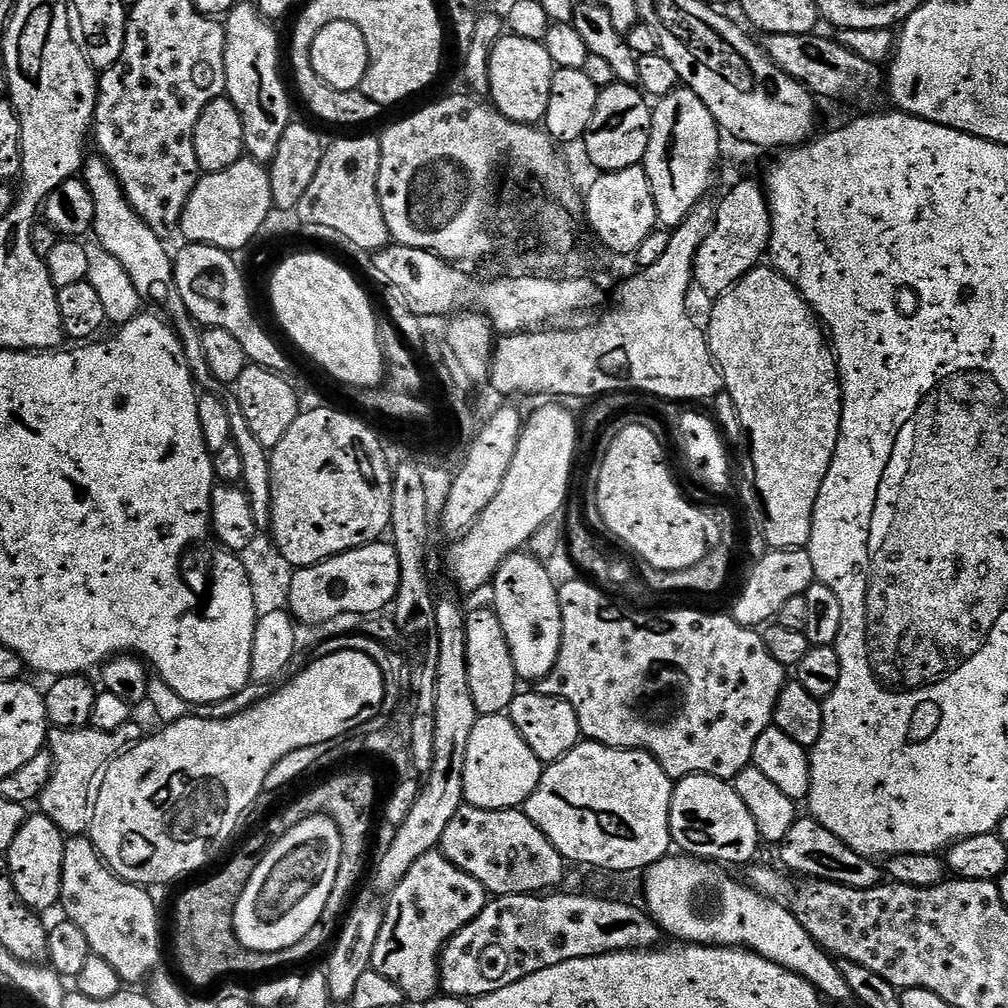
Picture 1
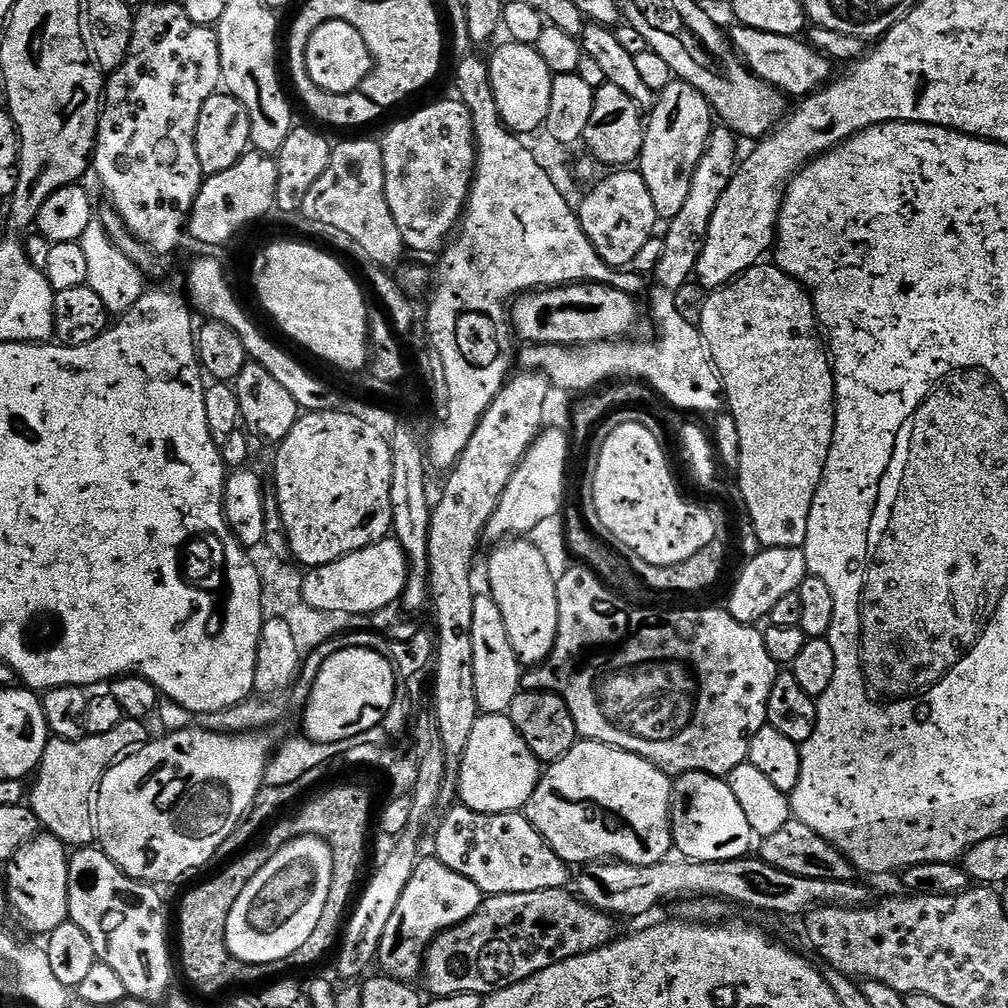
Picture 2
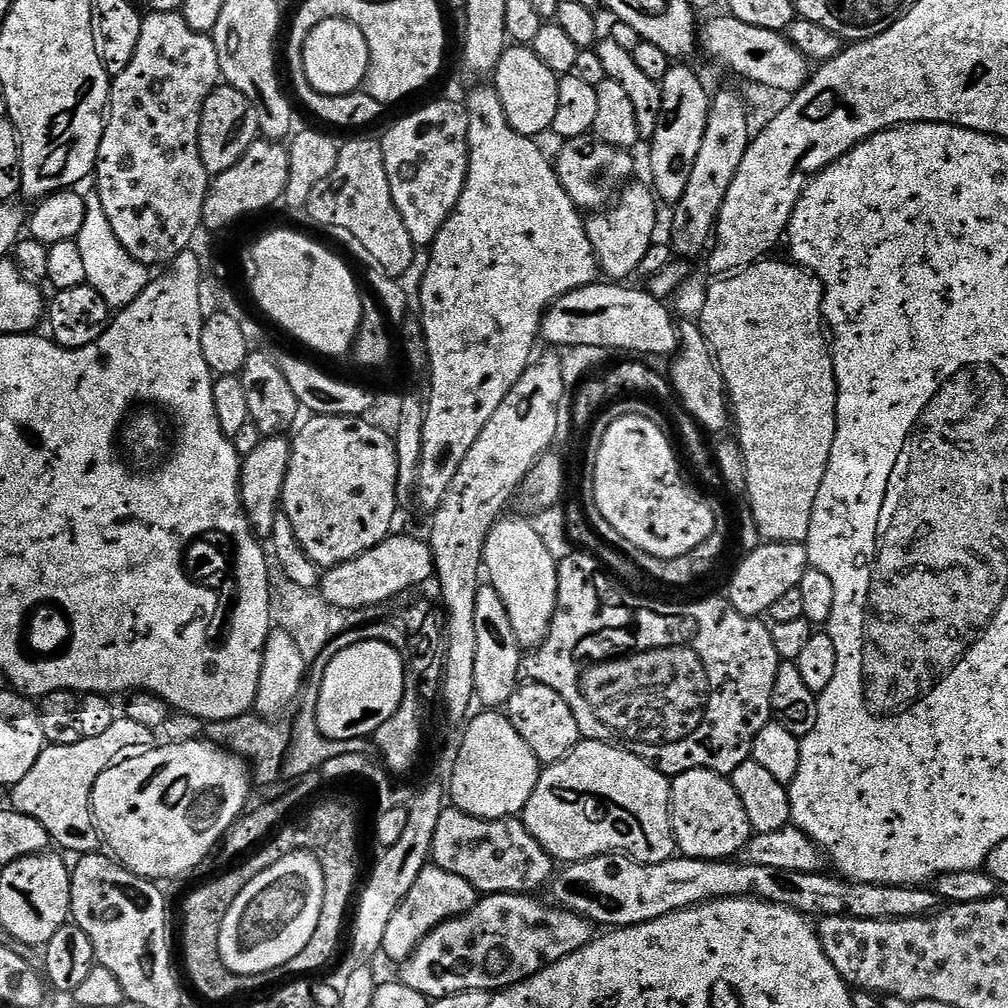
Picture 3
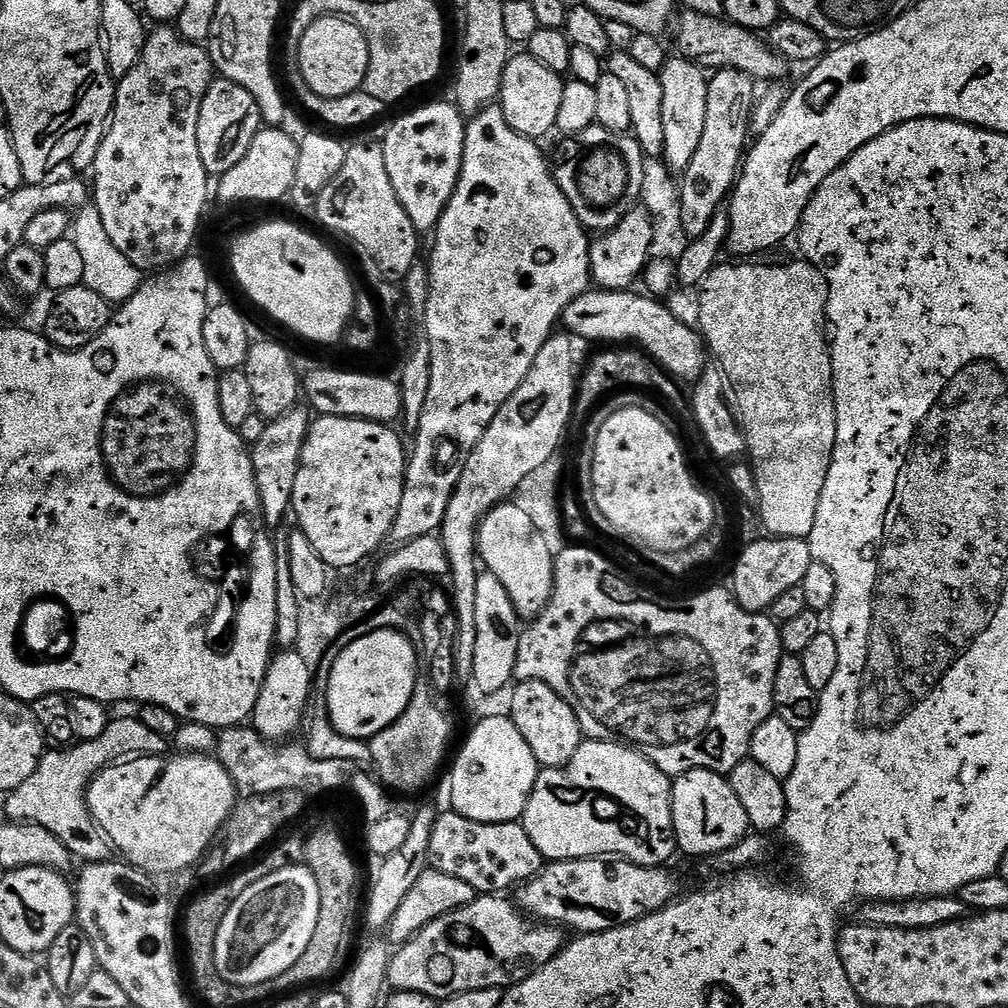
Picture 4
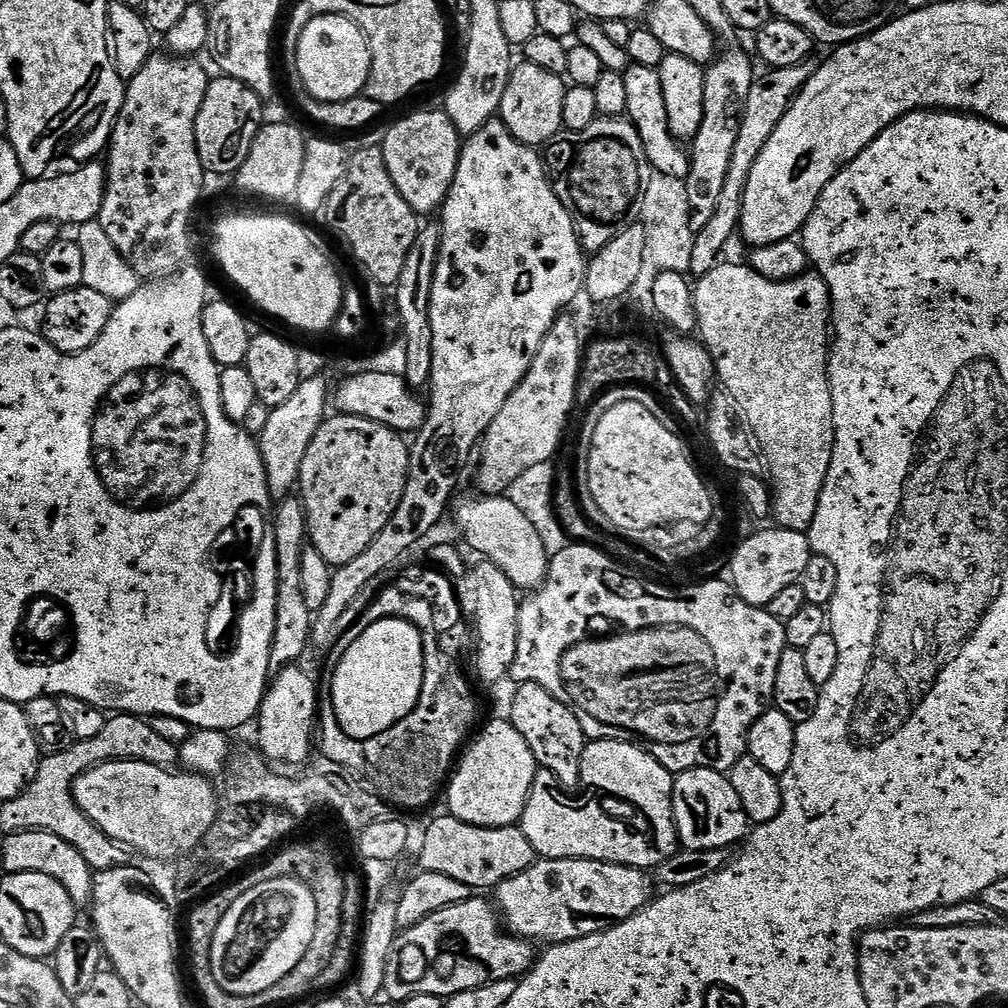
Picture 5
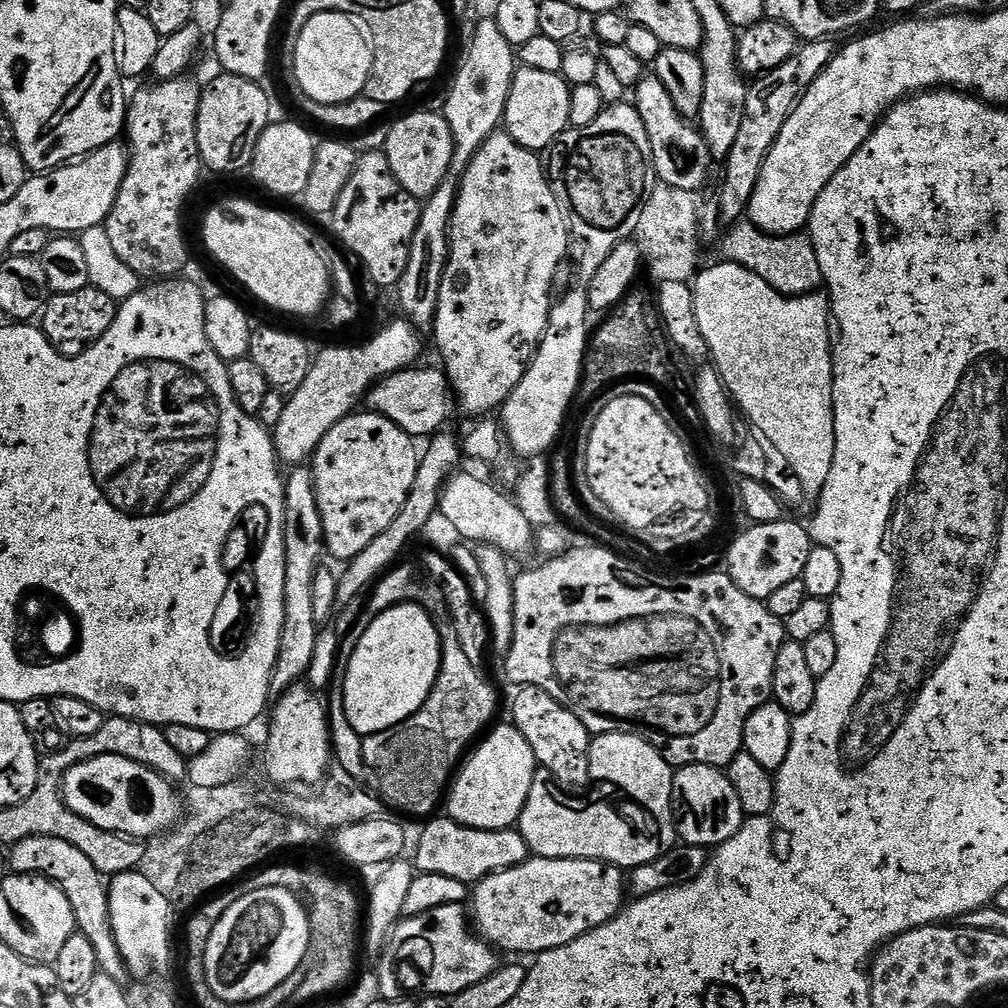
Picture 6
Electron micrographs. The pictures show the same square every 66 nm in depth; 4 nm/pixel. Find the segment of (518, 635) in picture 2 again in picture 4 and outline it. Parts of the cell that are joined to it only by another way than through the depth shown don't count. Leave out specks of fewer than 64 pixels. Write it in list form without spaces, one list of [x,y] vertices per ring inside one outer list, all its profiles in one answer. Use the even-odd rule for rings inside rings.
[[[505,502],[499,504],[499,506],[496,508],[491,508],[491,510],[489,510],[487,514],[484,515],[483,520],[480,522],[480,527],[476,534],[476,546],[478,549],[479,563],[483,565],[487,571],[492,572],[494,574],[494,578],[498,578],[498,582],[502,582],[502,586],[506,586],[506,594],[510,594],[510,602],[514,602],[514,610],[520,615],[521,621],[531,622],[535,620],[536,617],[540,615],[540,611],[548,605],[550,598],[552,597],[552,587],[554,586],[554,570],[556,569],[556,566],[554,563],[554,553],[552,553],[546,544],[546,538],[544,538],[539,532],[539,528],[533,520],[533,513],[527,512],[526,510],[520,508],[515,502]]]

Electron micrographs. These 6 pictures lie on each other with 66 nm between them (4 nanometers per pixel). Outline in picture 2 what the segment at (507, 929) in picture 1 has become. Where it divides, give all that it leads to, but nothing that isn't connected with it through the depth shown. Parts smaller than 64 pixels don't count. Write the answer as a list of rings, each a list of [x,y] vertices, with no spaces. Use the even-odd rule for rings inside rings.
[[[568,888],[489,896],[470,919],[448,928],[432,941],[428,947],[428,955],[424,958],[422,980],[428,983],[433,997],[475,992],[477,996],[484,998],[522,982],[566,958],[581,956],[612,943],[618,936],[616,924],[617,921],[608,913],[590,906]]]

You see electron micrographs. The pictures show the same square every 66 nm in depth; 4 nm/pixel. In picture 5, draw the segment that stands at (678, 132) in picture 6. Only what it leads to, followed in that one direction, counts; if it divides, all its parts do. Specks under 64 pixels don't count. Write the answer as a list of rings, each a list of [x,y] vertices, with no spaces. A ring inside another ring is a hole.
[[[629,63],[622,75],[626,82],[626,119],[638,130],[638,138],[642,138],[642,146],[646,150],[646,158],[652,163],[653,172],[670,174],[670,178],[684,180],[692,169],[690,152],[670,130],[659,71]]]

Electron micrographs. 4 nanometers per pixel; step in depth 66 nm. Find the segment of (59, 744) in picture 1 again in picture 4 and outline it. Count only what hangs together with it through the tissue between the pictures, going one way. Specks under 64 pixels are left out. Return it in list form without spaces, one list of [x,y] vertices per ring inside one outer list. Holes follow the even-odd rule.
[[[135,715],[124,716],[121,720],[109,719],[106,731],[99,738],[45,751],[34,774],[30,774],[22,786],[3,797],[4,812],[8,815],[5,817],[12,822],[37,824],[42,826],[42,830],[50,830],[50,834],[54,834],[54,838],[58,838],[58,842],[62,842],[62,846],[66,846],[77,861],[97,864],[111,860],[114,849],[88,811],[89,784],[98,770],[138,756],[162,756],[169,748],[165,737],[154,734],[154,730],[150,730],[150,726],[143,724]]]

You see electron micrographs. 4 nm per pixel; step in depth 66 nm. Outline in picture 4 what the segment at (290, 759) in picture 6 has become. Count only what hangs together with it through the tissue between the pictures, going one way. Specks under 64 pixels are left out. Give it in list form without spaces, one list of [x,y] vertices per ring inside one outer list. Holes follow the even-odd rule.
[[[280,650],[268,661],[268,669],[258,694],[258,702],[250,717],[251,727],[265,740],[287,741],[296,731],[301,731],[304,711],[312,694],[314,669],[306,666],[306,658],[295,650]]]

